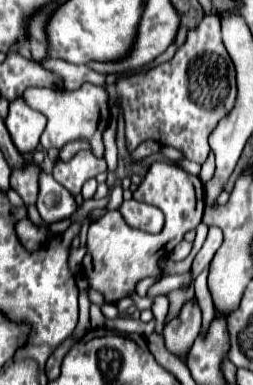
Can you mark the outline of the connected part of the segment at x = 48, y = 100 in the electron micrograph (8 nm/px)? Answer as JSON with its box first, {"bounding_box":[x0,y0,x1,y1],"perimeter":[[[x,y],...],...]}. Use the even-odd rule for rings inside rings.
{"bounding_box":[24,84,110,158],"perimeter":[[[82,84],[82,88],[78,90],[54,90],[54,88],[28,88],[24,92],[24,98],[28,102],[30,108],[42,112],[48,118],[46,130],[40,138],[40,144],[44,146],[44,150],[50,148],[62,148],[68,142],[74,140],[86,140],[92,148],[92,154],[96,158],[104,158],[104,142],[102,142],[102,134],[108,126],[108,118],[110,118],[110,104],[108,104],[108,92],[106,88],[100,88],[96,84]]]}

